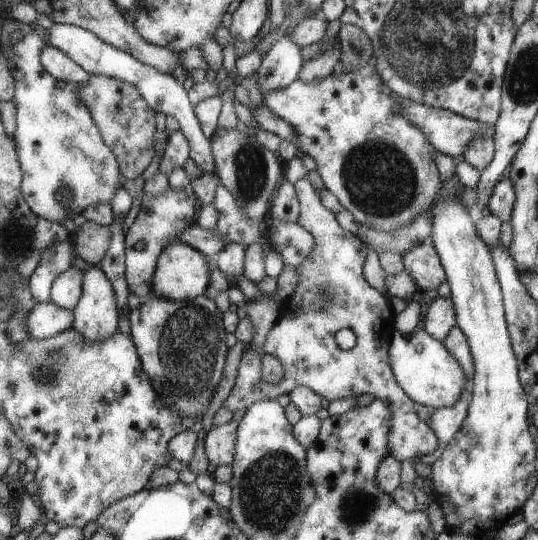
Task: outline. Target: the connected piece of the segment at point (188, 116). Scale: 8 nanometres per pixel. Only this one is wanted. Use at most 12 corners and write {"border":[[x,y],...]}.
{"border":[[53,23],[45,45],[86,74],[136,85],[177,120],[200,175],[215,175],[209,139],[170,73],[85,28]]}

